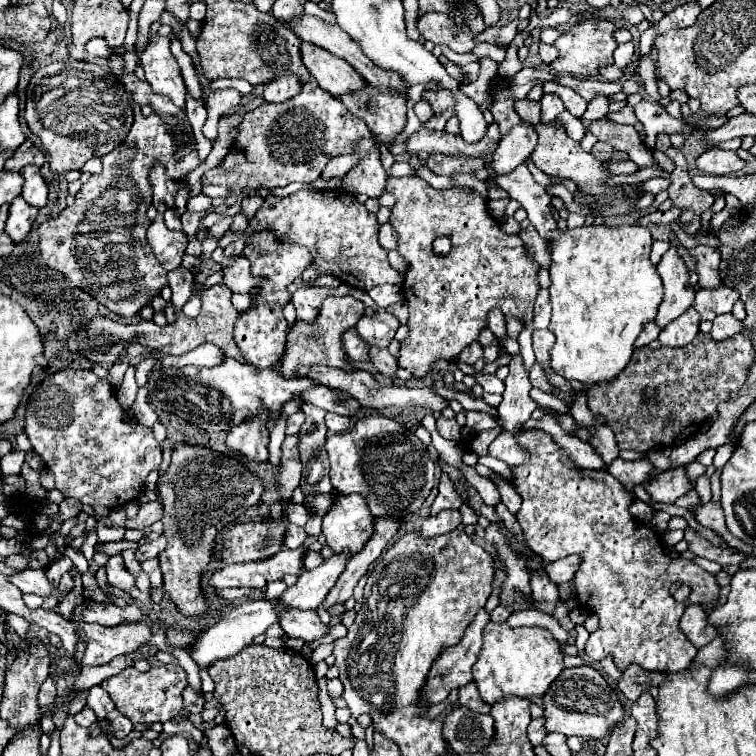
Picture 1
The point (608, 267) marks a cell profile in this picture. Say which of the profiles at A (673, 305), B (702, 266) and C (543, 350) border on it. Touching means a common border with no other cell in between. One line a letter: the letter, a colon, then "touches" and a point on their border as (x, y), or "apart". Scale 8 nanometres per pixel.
A: touches (662, 289)
B: apart
C: touches (553, 344)

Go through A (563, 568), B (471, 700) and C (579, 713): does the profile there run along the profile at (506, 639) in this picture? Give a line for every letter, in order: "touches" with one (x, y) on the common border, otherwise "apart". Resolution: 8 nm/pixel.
A: apart
B: touches (479, 694)
C: touches (552, 682)

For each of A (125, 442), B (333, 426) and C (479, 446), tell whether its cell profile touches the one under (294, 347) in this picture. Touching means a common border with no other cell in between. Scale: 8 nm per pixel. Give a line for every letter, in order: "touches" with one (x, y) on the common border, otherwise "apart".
A: apart
B: apart
C: apart

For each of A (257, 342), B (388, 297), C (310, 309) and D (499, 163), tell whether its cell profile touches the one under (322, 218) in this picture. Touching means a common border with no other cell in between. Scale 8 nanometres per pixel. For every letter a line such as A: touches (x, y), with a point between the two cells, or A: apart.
A: touches (288, 242)
B: touches (384, 284)
C: touches (354, 287)
D: apart

